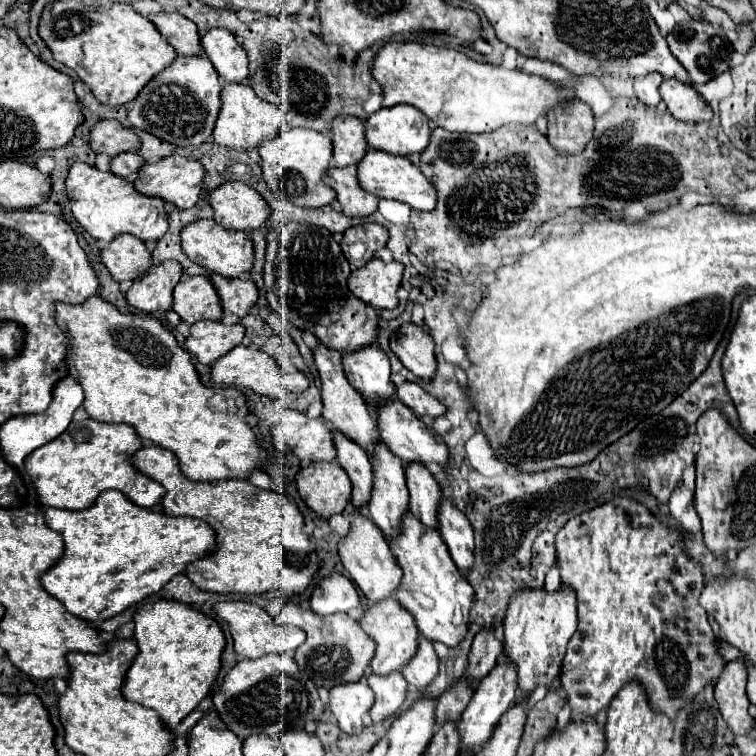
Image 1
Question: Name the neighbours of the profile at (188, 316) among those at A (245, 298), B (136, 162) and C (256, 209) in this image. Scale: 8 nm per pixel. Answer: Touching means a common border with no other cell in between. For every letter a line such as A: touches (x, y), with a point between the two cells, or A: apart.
A: touches (217, 294)
B: apart
C: apart

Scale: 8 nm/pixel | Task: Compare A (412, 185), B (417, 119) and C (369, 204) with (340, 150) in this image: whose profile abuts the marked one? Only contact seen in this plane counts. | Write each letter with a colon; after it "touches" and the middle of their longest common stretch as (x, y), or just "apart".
A: touches (363, 156)
B: touches (365, 134)
C: touches (343, 166)

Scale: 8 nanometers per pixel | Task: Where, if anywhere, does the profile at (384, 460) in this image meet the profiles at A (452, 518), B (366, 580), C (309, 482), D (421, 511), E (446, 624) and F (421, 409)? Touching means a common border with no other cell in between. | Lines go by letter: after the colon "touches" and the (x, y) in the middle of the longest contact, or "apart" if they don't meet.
A: apart
B: touches (376, 526)
C: apart
D: touches (407, 489)
E: touches (401, 526)
F: apart

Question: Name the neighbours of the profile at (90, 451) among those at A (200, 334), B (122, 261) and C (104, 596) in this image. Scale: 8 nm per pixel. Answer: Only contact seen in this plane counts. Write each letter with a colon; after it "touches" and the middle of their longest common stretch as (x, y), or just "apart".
A: apart
B: apart
C: touches (97, 497)

